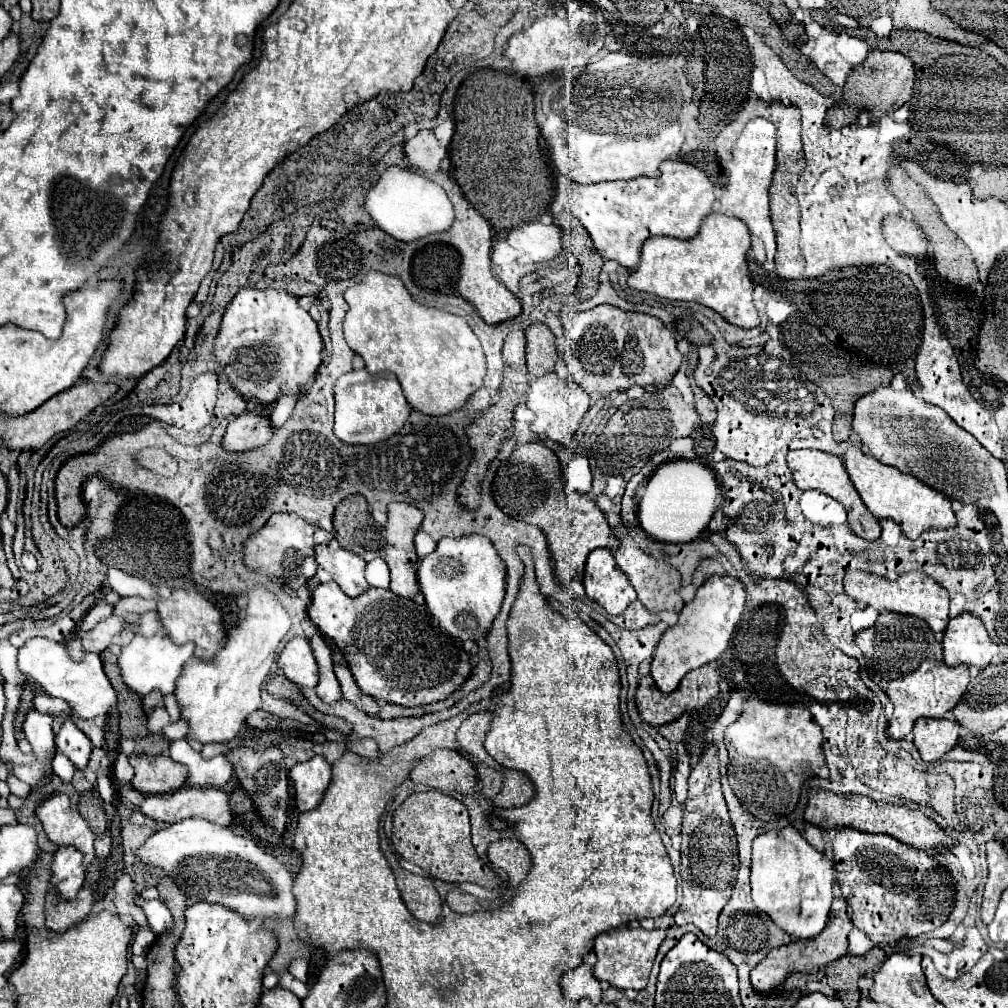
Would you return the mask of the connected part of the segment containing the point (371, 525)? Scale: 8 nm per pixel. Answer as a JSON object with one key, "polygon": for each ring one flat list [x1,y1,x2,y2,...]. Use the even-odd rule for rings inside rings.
{"polygon":[[356,494,356,496,344,498,342,502,338,502,336,512,334,512,334,538,340,542,342,548,362,556,366,562,374,560,382,554,382,528,370,516,364,496]]}

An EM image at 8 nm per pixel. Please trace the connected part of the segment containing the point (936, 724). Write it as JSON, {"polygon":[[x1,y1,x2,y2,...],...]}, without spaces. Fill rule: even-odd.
{"polygon":[[918,718,914,724,914,744,922,760,934,762,950,752,958,742,960,724,952,718]]}

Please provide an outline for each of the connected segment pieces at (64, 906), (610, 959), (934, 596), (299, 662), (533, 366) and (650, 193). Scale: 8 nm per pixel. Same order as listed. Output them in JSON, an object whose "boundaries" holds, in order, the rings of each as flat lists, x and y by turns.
{"boundaries":[[[84,886,72,902,58,898,58,892,50,888,46,894,46,926,52,932,68,930,70,926,82,922,92,912,96,900,98,900,98,894,94,888]],[[616,928,610,932,598,934,594,940,594,952,598,956,598,962,594,966,594,976,622,990,646,988,648,976,652,970,652,962,664,938,666,938,664,930,644,930,644,928,624,928,624,930]],[[850,570,844,576,844,590,852,600,874,606,876,610,890,610,890,612,918,616,918,618,926,620,934,632,944,632,944,628,950,620,950,616,948,616,948,590,922,570,906,572,906,574,898,576,896,580,886,580,882,576,868,574,862,570]],[[292,638,278,656,278,668,296,686,314,688,318,682,318,666,306,638]],[[534,322,526,330,526,364,532,378,538,378,550,370,554,370,558,354,556,354,556,336,552,330,542,324]],[[666,160,658,178,632,178,590,186,570,182,568,188,558,190,556,200,582,222,602,258,616,260,624,268,634,270,640,262,640,250,650,236,694,238,700,222,712,212,716,196,714,184,702,170,684,160]]]}

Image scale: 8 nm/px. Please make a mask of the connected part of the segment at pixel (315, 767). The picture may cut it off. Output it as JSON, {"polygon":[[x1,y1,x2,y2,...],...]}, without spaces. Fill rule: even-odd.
{"polygon":[[314,756,308,762,296,764,290,770,290,778,296,788,296,808,300,812,314,810,332,780,332,768,322,756]]}

